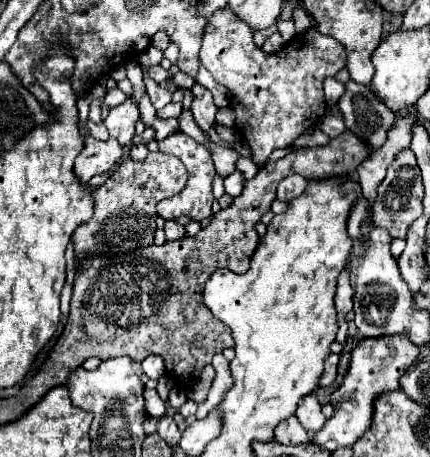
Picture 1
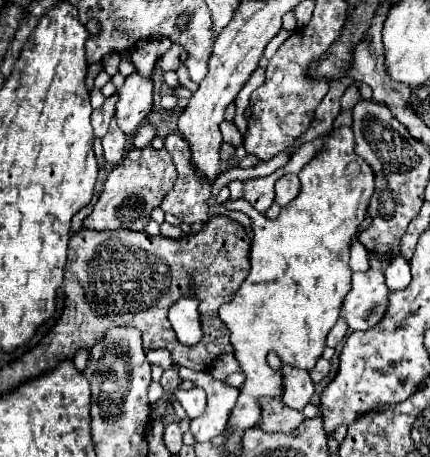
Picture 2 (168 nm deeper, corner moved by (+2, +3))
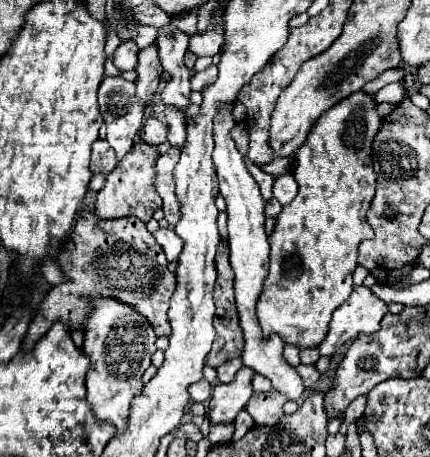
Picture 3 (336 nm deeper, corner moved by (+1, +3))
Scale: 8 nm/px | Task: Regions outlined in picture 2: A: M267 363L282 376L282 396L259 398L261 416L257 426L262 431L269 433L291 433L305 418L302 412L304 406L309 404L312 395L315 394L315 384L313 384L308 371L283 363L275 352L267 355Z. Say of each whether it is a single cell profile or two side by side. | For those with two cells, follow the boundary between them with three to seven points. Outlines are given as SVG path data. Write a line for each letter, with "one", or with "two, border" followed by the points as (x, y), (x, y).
A: two, border (281, 396), (280, 398), (289, 407), (302, 411)

